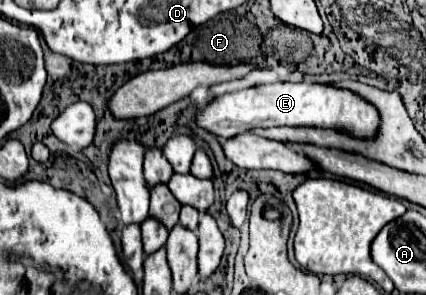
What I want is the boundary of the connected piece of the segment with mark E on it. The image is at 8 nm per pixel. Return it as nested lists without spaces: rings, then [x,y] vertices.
[[[270,83],[256,85],[240,91],[230,91],[214,97],[210,103],[196,111],[196,125],[216,135],[218,141],[246,133],[254,127],[280,127],[280,125],[308,125],[308,127],[334,127],[350,131],[350,135],[370,137],[378,131],[378,111],[358,99],[358,95],[318,83]]]

